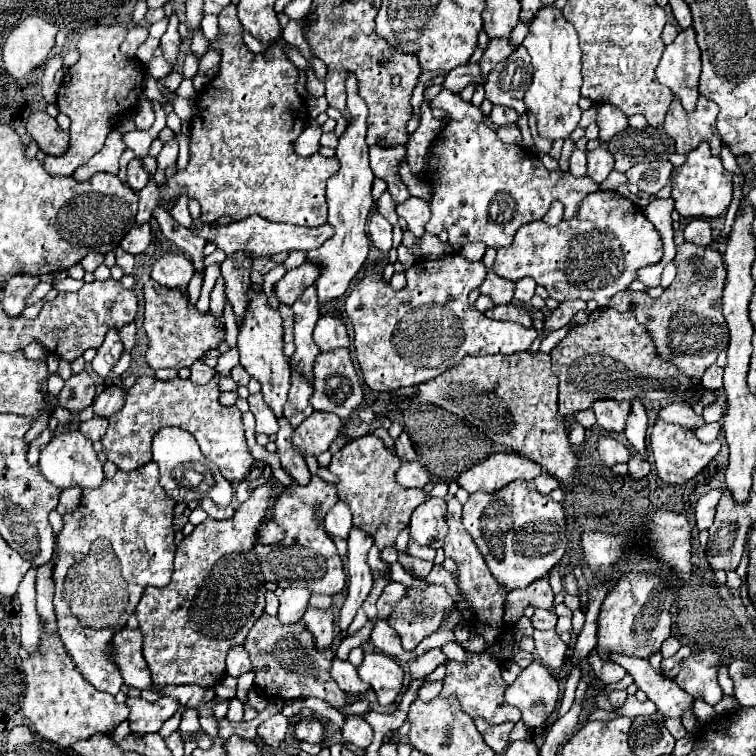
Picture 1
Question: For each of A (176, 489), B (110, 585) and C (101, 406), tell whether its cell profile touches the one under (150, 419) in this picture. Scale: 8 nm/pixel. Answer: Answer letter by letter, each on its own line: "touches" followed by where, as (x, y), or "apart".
A: touches (198, 445)
B: touches (134, 469)
C: touches (121, 407)

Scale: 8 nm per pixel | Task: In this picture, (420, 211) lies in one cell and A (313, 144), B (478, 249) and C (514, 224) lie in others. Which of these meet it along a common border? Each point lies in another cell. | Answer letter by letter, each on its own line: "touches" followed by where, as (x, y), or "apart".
A: apart
B: apart
C: touches (430, 215)

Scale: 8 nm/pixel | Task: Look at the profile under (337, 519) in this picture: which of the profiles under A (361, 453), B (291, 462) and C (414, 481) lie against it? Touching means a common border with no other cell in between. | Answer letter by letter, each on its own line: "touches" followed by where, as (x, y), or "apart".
A: touches (349, 508)
B: apart
C: apart

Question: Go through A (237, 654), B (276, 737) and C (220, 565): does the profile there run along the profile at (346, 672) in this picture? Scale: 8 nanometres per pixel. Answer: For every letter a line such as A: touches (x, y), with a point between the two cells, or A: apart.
A: apart
B: apart
C: apart

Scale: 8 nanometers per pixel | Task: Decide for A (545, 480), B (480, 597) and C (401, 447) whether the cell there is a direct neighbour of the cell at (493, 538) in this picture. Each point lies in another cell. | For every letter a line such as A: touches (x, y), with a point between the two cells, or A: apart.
A: touches (538, 491)
B: touches (479, 551)
C: apart

